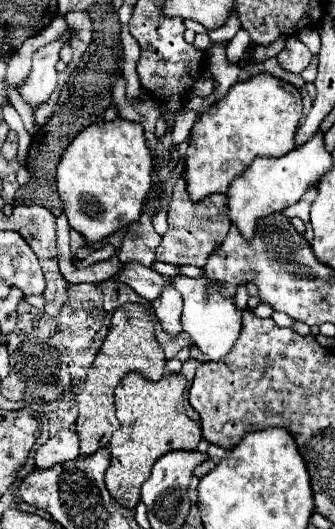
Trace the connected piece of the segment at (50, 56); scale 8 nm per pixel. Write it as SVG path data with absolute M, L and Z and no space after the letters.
M69 29L55 41L49 43L41 49L35 51L33 55L33 69L31 75L27 77L27 81L23 85L19 85L19 95L25 103L31 105L33 111L37 111L37 107L49 99L49 95L53 93L55 85L57 85L57 71L55 65L59 61L59 49L65 41L71 39Z

